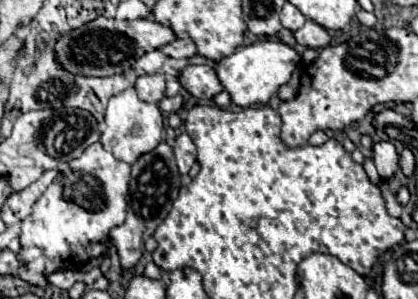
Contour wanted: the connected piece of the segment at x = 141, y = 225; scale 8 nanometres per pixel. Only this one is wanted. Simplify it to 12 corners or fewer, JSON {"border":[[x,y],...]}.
{"border":[[161,141],[133,163],[127,219],[109,233],[123,271],[163,223],[181,175]]}

